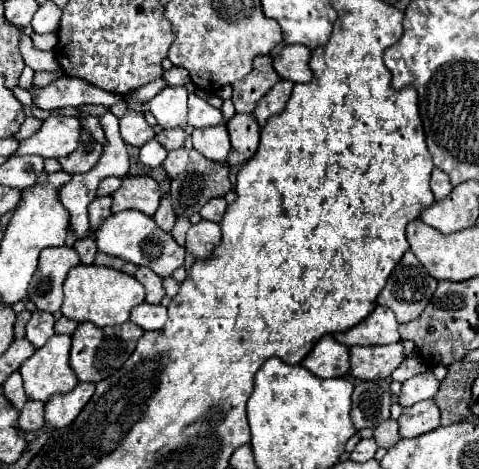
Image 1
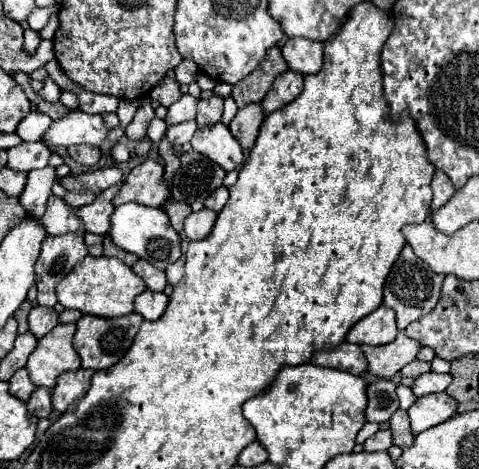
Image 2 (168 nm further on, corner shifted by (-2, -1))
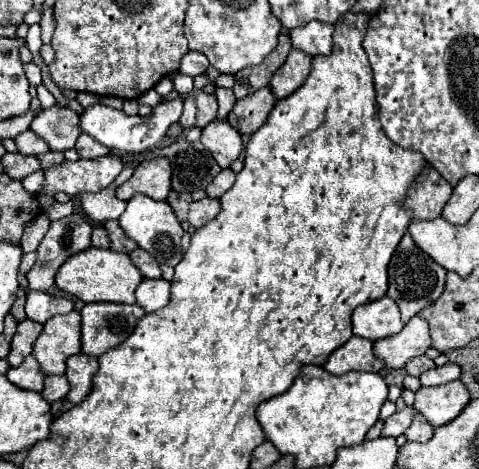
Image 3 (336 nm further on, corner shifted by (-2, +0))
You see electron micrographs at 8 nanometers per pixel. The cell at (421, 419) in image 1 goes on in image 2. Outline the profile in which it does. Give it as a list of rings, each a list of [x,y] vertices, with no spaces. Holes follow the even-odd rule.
[[[432,393],[428,397],[420,397],[408,409],[412,433],[418,435],[430,427],[436,427],[448,421],[454,413],[456,413],[456,403],[446,393]]]

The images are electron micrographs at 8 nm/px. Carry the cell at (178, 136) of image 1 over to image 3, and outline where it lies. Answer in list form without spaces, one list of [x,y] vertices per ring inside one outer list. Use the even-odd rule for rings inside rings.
[[[188,96],[184,98],[184,112],[180,116],[180,124],[184,128],[192,128],[196,122],[196,102],[194,102],[194,96]]]

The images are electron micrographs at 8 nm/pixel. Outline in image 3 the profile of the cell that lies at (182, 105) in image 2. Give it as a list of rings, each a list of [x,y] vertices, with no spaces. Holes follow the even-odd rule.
[[[174,98],[174,100],[166,100],[158,106],[152,108],[150,116],[128,116],[122,110],[114,110],[110,106],[104,104],[94,104],[92,108],[86,108],[86,112],[80,116],[80,128],[82,132],[94,136],[98,142],[102,142],[104,146],[112,148],[112,150],[122,150],[122,152],[146,152],[148,148],[154,148],[158,142],[162,142],[166,138],[168,128],[178,122],[182,114],[182,98]]]

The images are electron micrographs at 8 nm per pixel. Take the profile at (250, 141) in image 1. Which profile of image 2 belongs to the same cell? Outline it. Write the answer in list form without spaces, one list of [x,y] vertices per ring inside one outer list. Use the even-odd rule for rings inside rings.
[[[246,105],[236,113],[236,117],[228,127],[236,137],[236,141],[242,145],[242,149],[252,149],[262,121],[264,121],[264,111],[260,109],[260,105]]]

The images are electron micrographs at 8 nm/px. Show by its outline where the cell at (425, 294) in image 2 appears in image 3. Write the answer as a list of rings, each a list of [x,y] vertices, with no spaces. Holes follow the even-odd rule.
[[[406,232],[388,264],[388,292],[386,292],[400,306],[404,324],[408,324],[412,316],[416,316],[420,310],[428,308],[438,300],[438,296],[444,290],[444,280],[446,270],[440,264],[436,264],[430,256],[426,256],[426,252],[422,252]]]

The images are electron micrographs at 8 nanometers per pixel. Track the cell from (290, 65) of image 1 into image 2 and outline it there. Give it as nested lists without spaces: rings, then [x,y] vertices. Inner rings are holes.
[[[288,39],[282,55],[290,67],[300,75],[314,75],[322,67],[322,43],[306,39]]]

